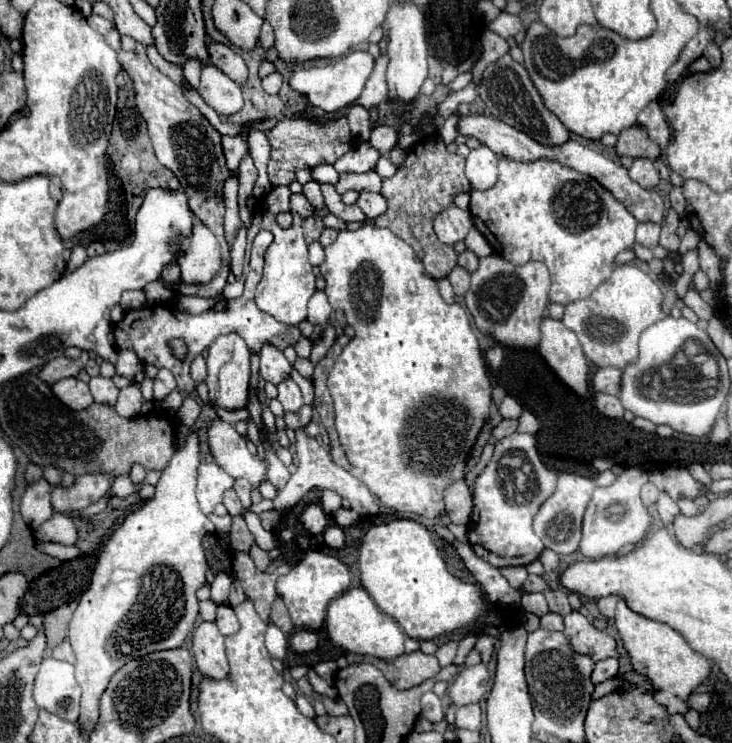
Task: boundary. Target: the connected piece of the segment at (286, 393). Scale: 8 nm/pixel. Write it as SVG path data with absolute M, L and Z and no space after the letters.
M291 378L283 380L279 384L279 396L277 396L277 400L283 404L285 412L299 412L301 406L303 406L301 390L299 390L299 386Z

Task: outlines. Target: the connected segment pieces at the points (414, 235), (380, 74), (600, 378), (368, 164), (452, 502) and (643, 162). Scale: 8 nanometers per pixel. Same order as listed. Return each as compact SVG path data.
M431 134L407 152L405 162L397 168L395 176L383 180L381 194L387 198L389 208L385 216L379 216L377 220L373 220L373 224L379 228L389 228L407 244L411 244L411 248L421 256L425 270L433 278L447 276L457 266L457 252L453 250L453 246L439 242L433 232L433 220L441 210L453 204L453 198L459 192L471 190L469 182L465 180L463 168L465 160L457 154L447 152L445 142L439 134Z
M381 56L381 58L377 60L375 70L373 70L373 76L367 80L365 90L363 90L361 98L357 100L357 102L363 104L365 108L371 108L371 106L377 106L377 104L389 100L389 88L387 88L387 82L385 82L387 62L389 62L387 56Z
M599 368L593 376L593 390L595 392L607 392L617 394L621 384L621 370L619 368Z
M361 142L355 148L351 148L347 154L343 154L333 164L333 168L337 172L359 172L359 174L363 174L363 172L369 172L375 168L379 156L381 154L369 142Z
M463 480L445 488L445 506L449 512L449 520L453 524L469 522L471 510L473 510L473 500L471 500L471 492L467 490L467 484Z
M635 158L629 168L629 176L643 188L655 188L659 184L659 172L649 158Z

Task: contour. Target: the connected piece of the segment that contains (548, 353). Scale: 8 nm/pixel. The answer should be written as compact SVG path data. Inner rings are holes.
M551 316L541 320L539 352L545 362L557 372L557 376L579 396L587 394L587 360L577 340L577 334L561 320Z

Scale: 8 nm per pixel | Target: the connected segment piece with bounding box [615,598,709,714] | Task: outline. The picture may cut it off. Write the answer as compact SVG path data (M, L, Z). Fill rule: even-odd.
M619 598L617 604L615 624L631 658L633 670L645 674L655 684L655 700L665 704L669 712L685 714L687 696L709 676L709 660L705 656L687 656L687 640L677 630L633 612L623 598Z

